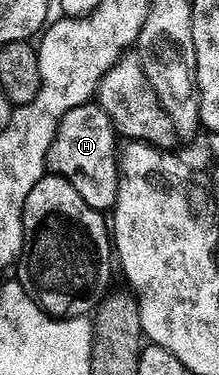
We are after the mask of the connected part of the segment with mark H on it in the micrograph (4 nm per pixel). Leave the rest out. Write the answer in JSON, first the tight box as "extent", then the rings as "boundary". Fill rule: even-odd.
{"extent":[46,102,118,213],"boundary":[[[97,102],[81,104],[68,110],[68,114],[58,121],[58,129],[46,155],[47,169],[72,182],[76,194],[100,213],[113,209],[118,193],[118,152],[114,140],[114,123],[104,109]]]}

